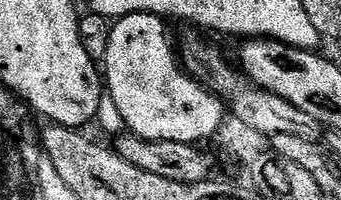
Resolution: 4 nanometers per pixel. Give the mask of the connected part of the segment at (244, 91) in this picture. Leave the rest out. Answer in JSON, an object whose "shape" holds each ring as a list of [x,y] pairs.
{"shape":[[[187,35],[181,39],[181,62],[194,78],[212,94],[223,99],[233,99],[229,103],[233,107],[232,114],[246,125],[253,127],[261,134],[269,137],[277,135],[299,136],[310,143],[320,142],[325,135],[325,128],[312,114],[305,113],[295,105],[289,104],[280,95],[271,94],[263,88],[256,88],[246,83],[246,80],[227,64],[227,59],[211,43],[206,43],[199,35]]]}

